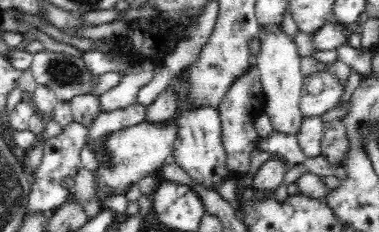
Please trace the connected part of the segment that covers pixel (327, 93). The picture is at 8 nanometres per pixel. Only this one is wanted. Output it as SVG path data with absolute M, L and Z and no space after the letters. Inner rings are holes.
M316 72L302 86L298 107L305 118L319 117L336 107L345 92L345 86L329 72Z

